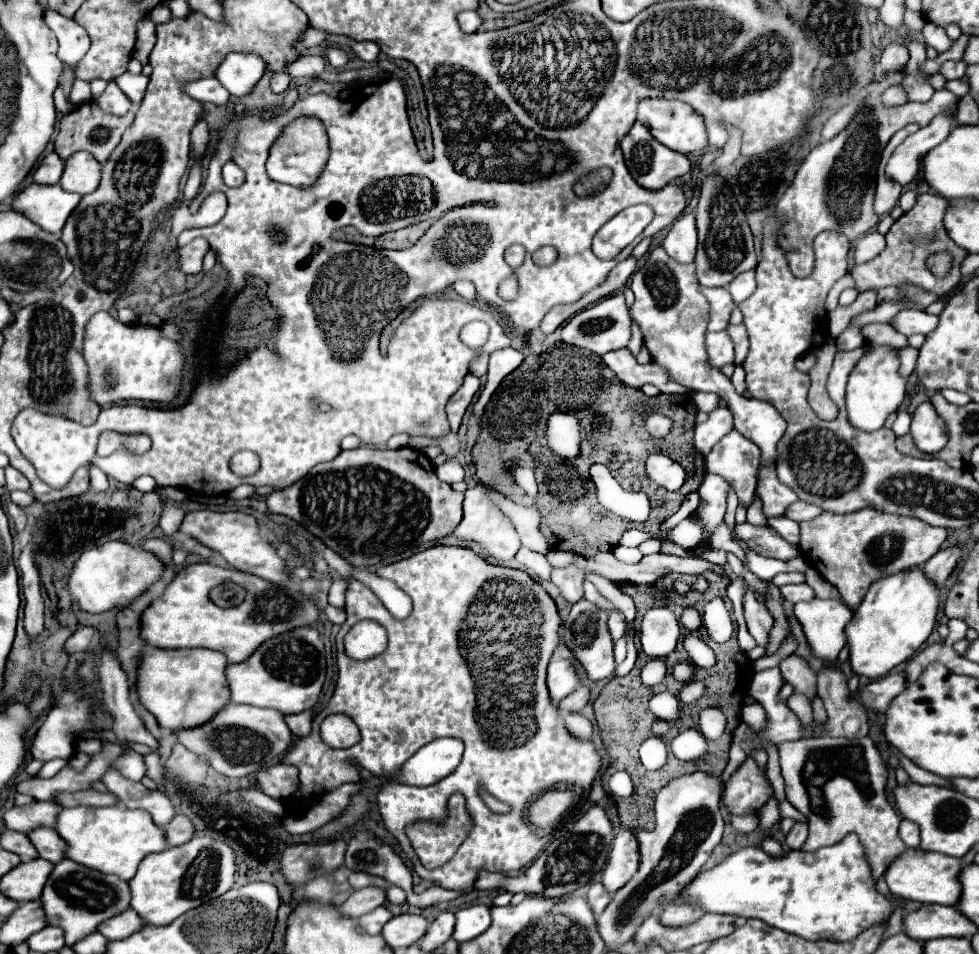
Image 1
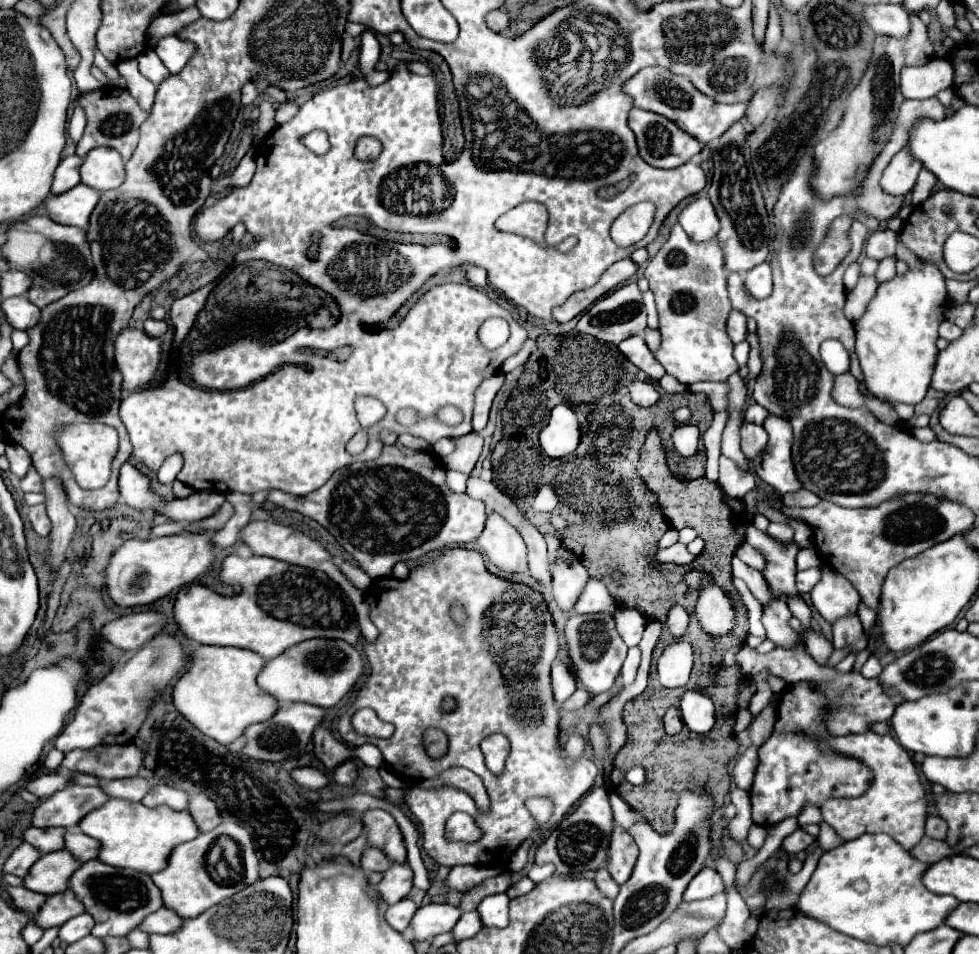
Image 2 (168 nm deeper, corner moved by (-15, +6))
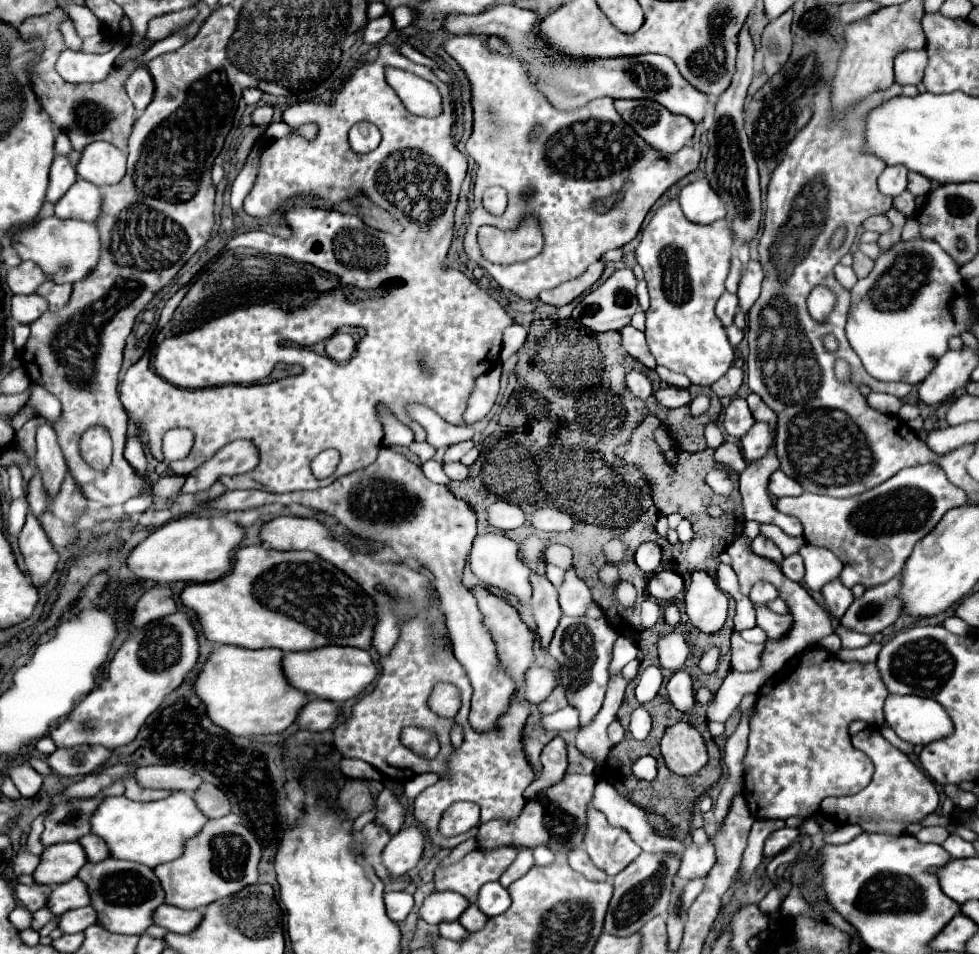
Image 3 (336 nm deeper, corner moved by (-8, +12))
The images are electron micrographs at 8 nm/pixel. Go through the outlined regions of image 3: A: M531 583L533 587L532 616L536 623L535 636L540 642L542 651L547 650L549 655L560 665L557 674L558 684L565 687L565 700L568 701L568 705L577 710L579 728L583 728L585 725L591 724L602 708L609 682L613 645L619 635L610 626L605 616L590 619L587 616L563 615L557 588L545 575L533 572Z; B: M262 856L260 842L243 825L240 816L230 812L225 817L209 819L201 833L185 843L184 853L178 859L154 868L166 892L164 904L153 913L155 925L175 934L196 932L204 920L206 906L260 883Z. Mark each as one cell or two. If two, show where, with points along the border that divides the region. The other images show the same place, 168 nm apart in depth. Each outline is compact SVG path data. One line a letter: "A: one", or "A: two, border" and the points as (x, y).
A: two, border (563, 615), (558, 621), (547, 649)
B: two, border (164, 902), (183, 908), (203, 909)

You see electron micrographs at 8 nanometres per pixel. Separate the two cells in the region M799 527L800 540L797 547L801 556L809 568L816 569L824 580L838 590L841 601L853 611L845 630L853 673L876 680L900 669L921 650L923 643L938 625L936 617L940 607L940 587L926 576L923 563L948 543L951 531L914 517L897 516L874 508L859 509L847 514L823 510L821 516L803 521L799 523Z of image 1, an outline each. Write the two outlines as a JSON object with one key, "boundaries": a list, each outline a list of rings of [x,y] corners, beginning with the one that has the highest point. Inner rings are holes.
{"boundaries":[[[[874,508],[859,509],[855,513],[847,514],[835,514],[823,510],[821,516],[803,521],[799,523],[799,527],[800,540],[797,547],[800,549],[801,556],[806,560],[809,568],[816,569],[824,580],[838,590],[841,601],[853,612],[862,603],[872,582],[903,572],[904,569],[923,566],[923,563],[948,543],[947,538],[951,533],[949,529],[932,526],[914,517],[897,516]]],[[[925,566],[904,569],[872,582],[845,630],[850,649],[849,662],[855,675],[870,680],[880,679],[900,669],[921,650],[938,625],[939,588],[926,576]]]]}

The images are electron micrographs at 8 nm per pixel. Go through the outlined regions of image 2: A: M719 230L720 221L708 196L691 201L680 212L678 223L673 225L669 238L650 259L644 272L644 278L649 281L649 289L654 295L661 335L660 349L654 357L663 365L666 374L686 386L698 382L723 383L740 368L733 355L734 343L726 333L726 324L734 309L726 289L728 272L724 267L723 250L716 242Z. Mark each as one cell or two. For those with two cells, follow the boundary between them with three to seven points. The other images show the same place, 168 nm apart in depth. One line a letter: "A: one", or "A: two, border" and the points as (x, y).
A: two, border (678, 222), (682, 230), (694, 242), (706, 241), (711, 238), (715, 239)

